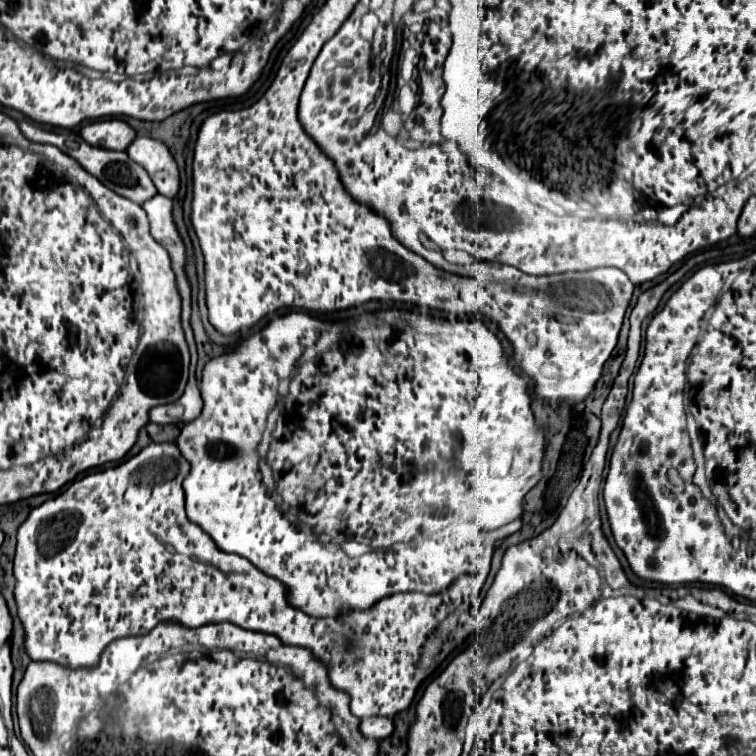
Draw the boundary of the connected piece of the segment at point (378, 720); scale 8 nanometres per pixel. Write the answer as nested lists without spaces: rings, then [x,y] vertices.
[[[369,717],[369,719],[363,719],[361,725],[359,725],[359,731],[363,737],[367,739],[385,739],[391,735],[393,731],[393,721],[387,719],[387,717]]]

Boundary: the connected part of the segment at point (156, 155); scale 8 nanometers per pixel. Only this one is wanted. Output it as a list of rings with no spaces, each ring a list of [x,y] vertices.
[[[135,137],[127,147],[127,155],[149,171],[151,181],[155,183],[161,195],[169,199],[177,195],[179,191],[177,163],[173,161],[169,149],[161,141],[151,137]]]

